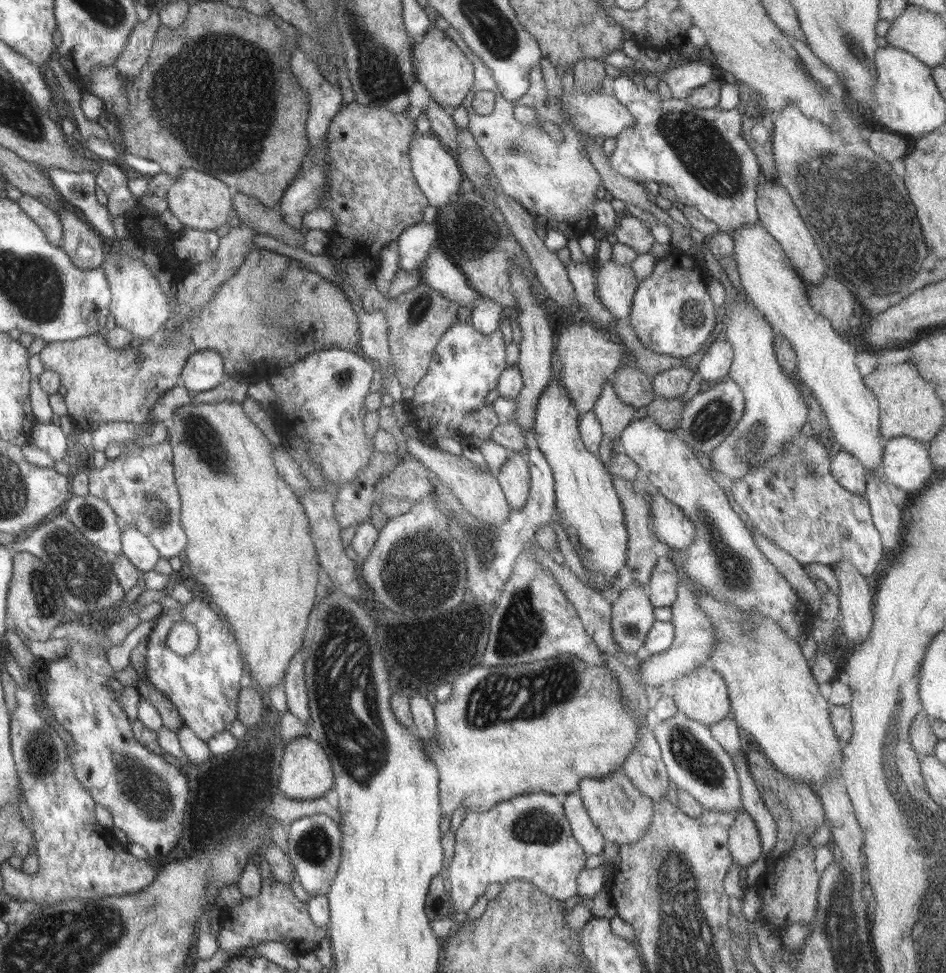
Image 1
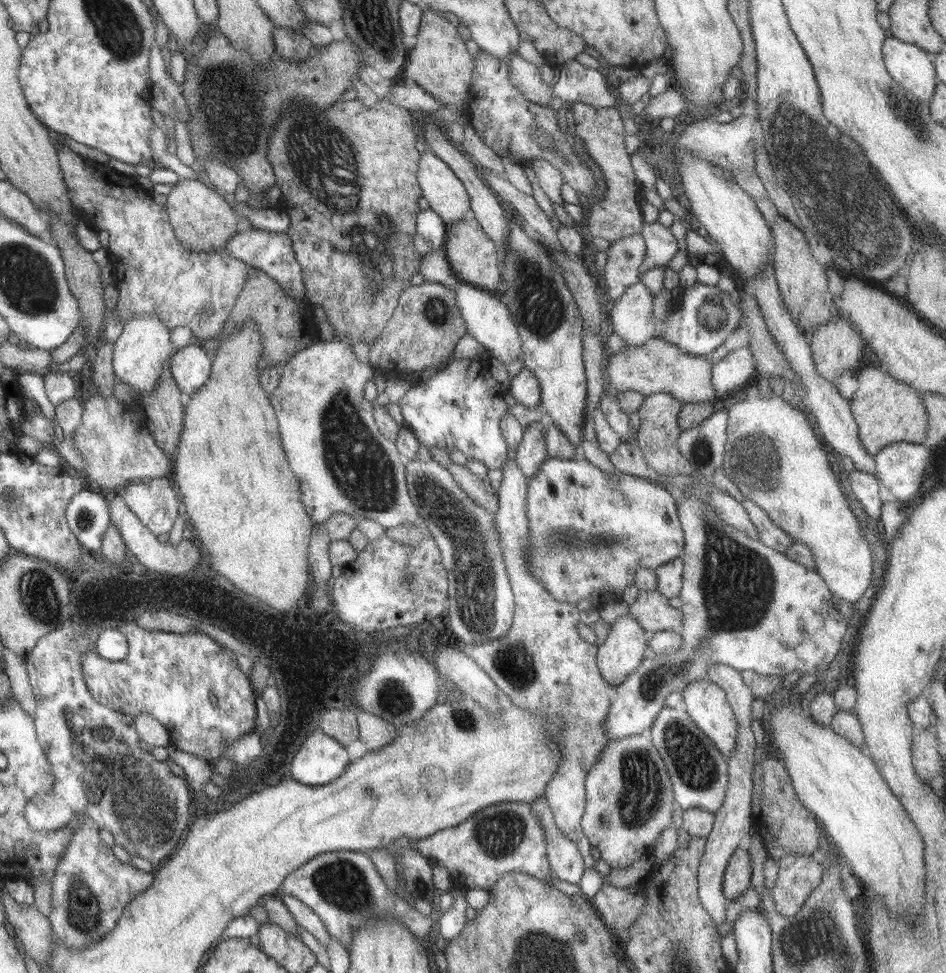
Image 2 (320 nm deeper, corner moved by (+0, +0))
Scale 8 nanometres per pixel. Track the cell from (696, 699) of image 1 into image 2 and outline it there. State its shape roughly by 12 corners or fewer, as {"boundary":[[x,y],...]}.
{"boundary":[[690,682],[682,709],[728,760],[738,722],[718,685]]}

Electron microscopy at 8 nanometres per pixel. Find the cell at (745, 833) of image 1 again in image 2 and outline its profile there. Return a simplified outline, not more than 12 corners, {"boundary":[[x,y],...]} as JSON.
{"boundary":[[737,848],[724,871],[722,890],[738,900],[751,886],[750,853]]}

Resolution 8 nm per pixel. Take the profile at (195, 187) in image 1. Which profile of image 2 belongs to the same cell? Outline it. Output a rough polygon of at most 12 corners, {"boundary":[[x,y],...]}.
{"boundary":[[180,179],[165,207],[180,242],[222,250],[238,232],[232,206]]}

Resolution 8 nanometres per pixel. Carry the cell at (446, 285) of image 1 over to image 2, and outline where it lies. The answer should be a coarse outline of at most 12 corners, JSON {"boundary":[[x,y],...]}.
{"boundary":[[459,281],[467,334],[504,364],[522,342],[497,293]]}

